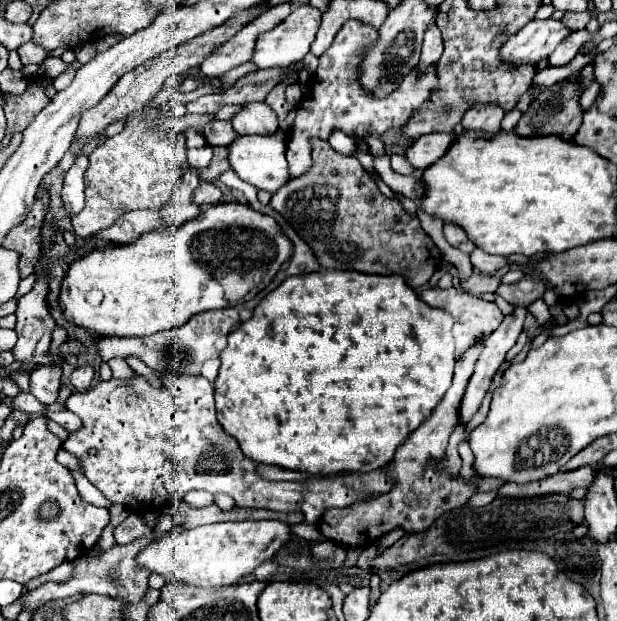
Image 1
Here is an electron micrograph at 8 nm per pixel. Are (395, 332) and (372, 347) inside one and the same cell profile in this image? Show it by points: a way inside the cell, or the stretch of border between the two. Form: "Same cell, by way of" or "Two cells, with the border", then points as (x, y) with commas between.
Same cell, by way of (382, 340)

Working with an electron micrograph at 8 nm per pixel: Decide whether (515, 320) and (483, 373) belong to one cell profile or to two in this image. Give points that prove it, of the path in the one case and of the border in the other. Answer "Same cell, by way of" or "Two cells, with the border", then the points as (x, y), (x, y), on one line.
Same cell, by way of (504, 344)

